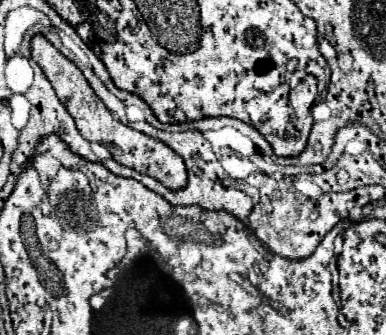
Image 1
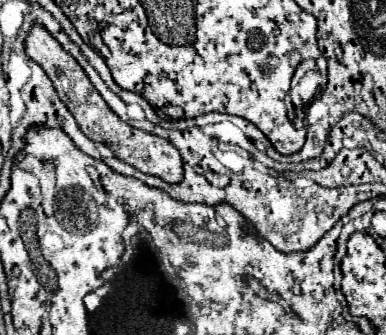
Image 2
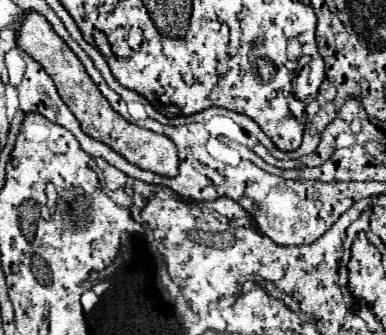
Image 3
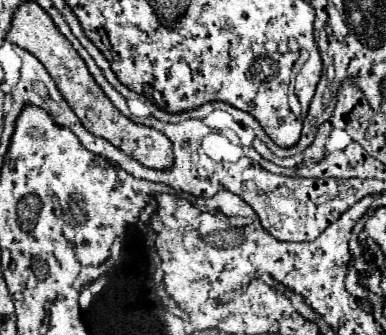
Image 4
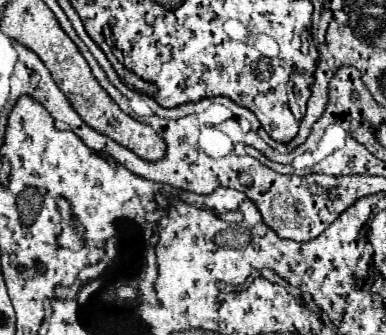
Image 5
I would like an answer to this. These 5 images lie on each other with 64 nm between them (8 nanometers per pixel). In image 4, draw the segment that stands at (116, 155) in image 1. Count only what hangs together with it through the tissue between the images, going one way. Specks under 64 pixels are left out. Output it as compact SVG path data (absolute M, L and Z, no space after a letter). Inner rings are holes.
M22 2L14 10L12 26L6 32L6 38L12 44L18 44L20 48L34 54L44 64L48 74L54 78L60 94L70 104L70 108L74 110L74 114L80 118L80 122L84 124L84 128L88 132L92 132L100 138L106 138L116 148L124 150L126 154L130 154L134 160L138 160L140 164L144 164L148 168L164 170L164 168L172 166L172 144L170 144L170 140L154 128L132 122L120 110L114 108L114 104L108 100L108 96L102 92L102 88L94 82L84 60L78 56L78 52L72 48L72 44L60 34L60 30L54 26L50 14L38 2Z

